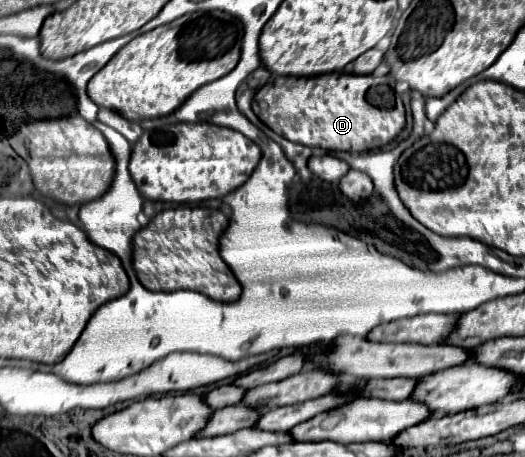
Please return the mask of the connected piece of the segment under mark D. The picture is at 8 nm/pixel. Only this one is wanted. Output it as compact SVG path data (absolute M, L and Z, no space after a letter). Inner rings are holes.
M330 72L326 76L274 76L256 92L252 110L268 128L288 138L290 142L304 144L310 148L324 148L324 150L366 152L366 150L382 148L388 142L392 142L400 134L406 122L404 110L382 110L366 100L366 94L374 84L378 84L374 76L358 76L358 74L340 76L340 72Z

